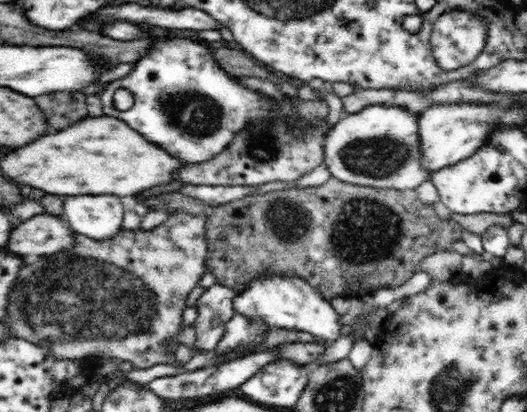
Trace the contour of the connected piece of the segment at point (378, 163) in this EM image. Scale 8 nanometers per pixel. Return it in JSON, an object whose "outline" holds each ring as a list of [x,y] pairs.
{"outline":[[[371,105],[360,112],[348,114],[324,135],[325,168],[343,184],[370,187],[395,187],[414,190],[429,180],[427,172],[417,163],[417,131],[419,116],[401,106]]]}

